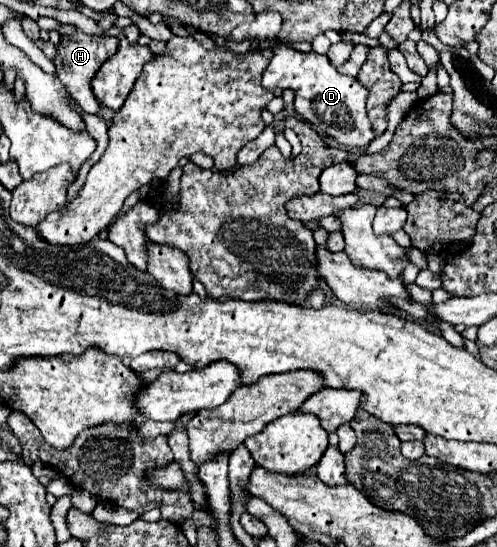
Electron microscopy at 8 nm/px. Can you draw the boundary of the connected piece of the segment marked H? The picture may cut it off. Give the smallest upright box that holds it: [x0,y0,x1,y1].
[55,30,119,114]

